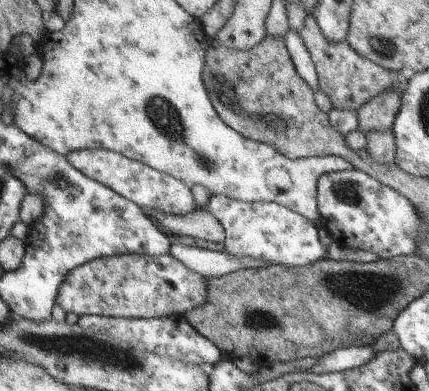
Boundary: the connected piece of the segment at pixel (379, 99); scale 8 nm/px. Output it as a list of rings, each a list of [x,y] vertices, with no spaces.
[[[402,90],[389,91],[370,99],[360,107],[358,126],[367,136],[368,133],[387,131],[393,125],[401,105]]]

